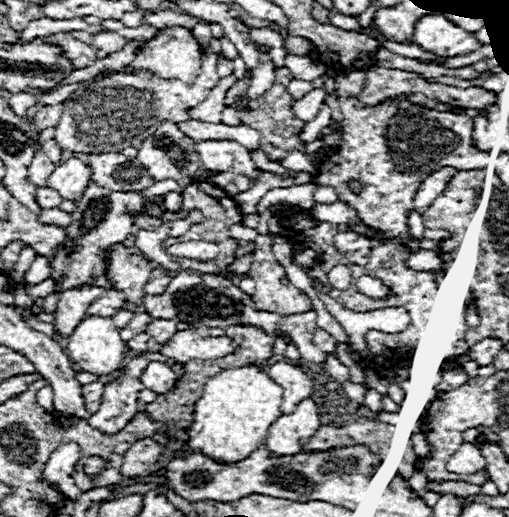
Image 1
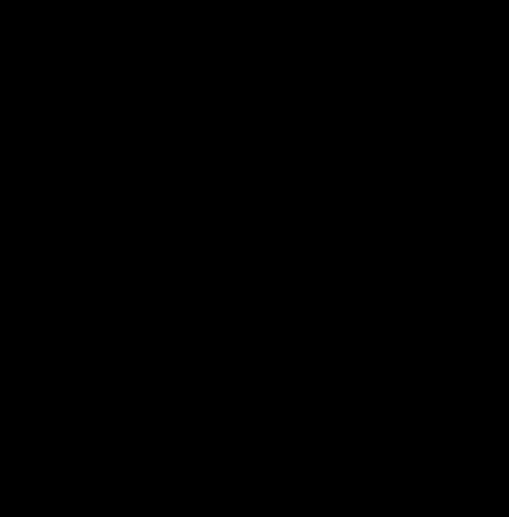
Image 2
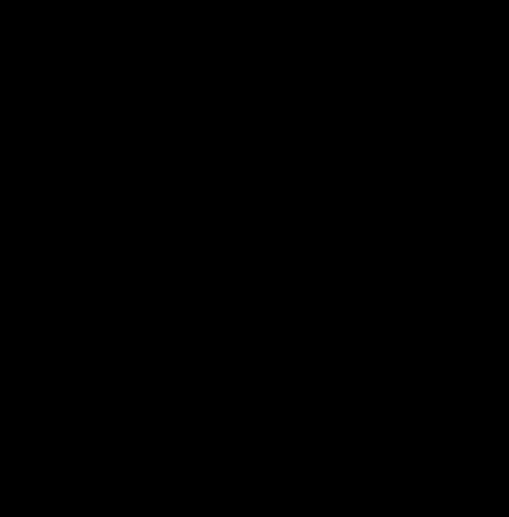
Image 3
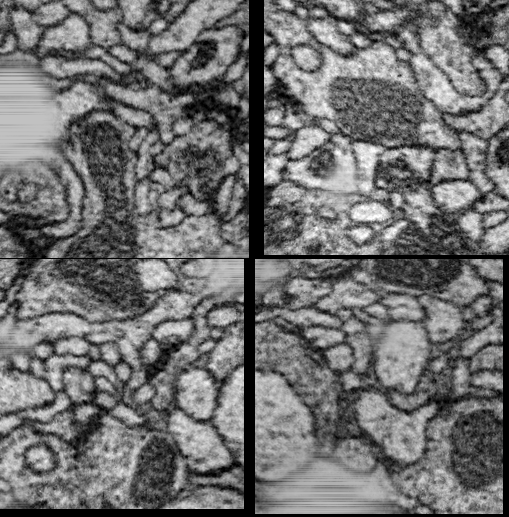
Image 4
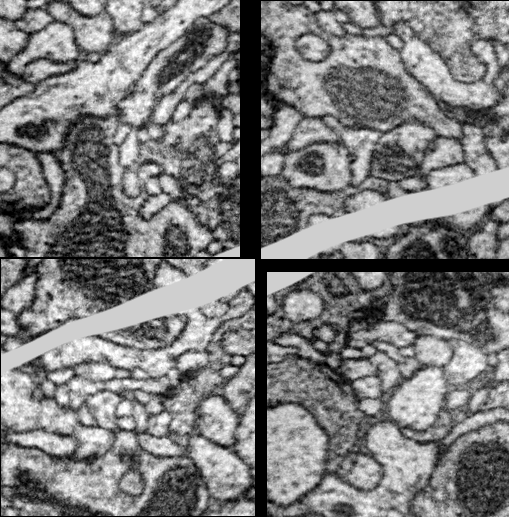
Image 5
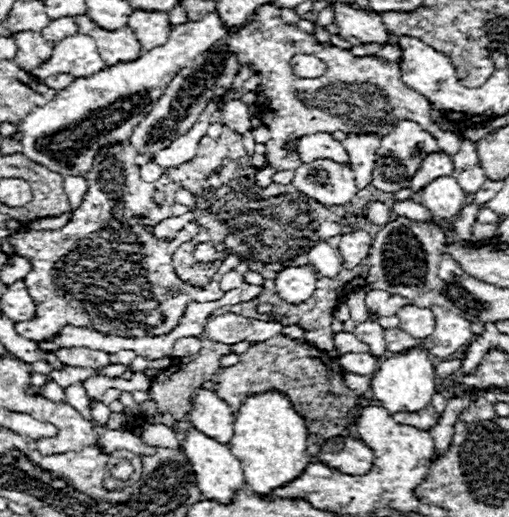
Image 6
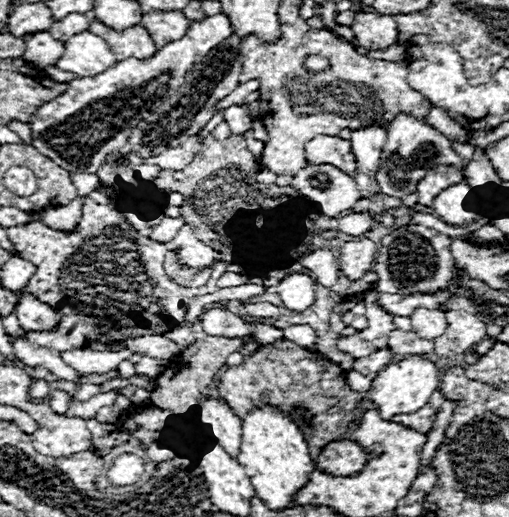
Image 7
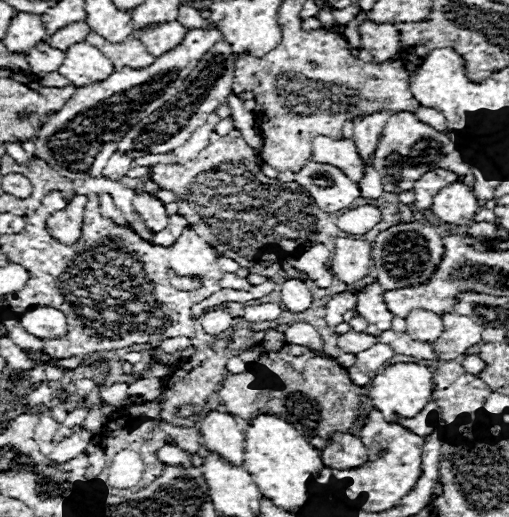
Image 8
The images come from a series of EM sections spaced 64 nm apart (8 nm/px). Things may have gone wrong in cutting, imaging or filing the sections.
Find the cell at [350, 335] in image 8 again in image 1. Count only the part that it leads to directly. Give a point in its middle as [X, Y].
[185, 345]

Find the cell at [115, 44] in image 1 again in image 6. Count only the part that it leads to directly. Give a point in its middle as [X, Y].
[362, 95]

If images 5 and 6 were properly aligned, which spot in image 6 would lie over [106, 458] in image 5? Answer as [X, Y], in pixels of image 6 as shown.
[97, 444]

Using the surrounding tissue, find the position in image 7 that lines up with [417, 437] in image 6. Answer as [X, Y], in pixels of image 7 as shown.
[411, 433]

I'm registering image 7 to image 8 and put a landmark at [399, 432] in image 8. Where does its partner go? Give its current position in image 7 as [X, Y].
[398, 433]

